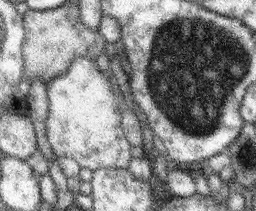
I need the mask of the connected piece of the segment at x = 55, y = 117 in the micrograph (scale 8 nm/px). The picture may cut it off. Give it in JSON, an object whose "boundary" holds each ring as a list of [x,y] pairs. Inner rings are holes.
{"boundary":[[[79,57],[73,59],[69,69],[62,75],[47,82],[48,119],[45,134],[52,148],[52,154],[58,157],[71,157],[80,168],[95,170],[97,168],[127,168],[131,158],[131,145],[121,128],[121,111],[112,84],[108,76],[101,72],[95,58]]]}

